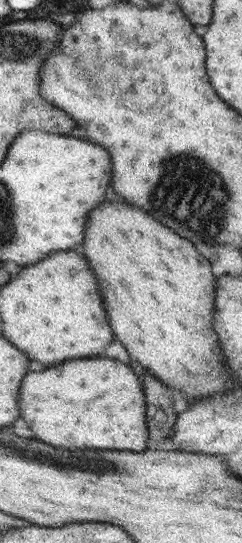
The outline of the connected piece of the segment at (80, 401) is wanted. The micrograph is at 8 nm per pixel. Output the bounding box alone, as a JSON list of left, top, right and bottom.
[18,356,149,451]

